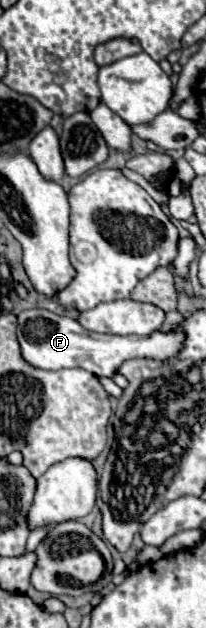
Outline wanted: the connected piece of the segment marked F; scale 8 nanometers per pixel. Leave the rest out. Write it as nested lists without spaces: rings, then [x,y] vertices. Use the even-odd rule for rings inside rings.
[[[31,308],[19,314],[17,338],[21,344],[23,358],[43,370],[61,370],[61,368],[83,368],[95,376],[111,376],[125,360],[131,358],[151,358],[151,360],[169,360],[181,352],[185,346],[185,332],[153,332],[149,336],[109,336],[95,334],[69,316],[61,316],[43,308]]]

